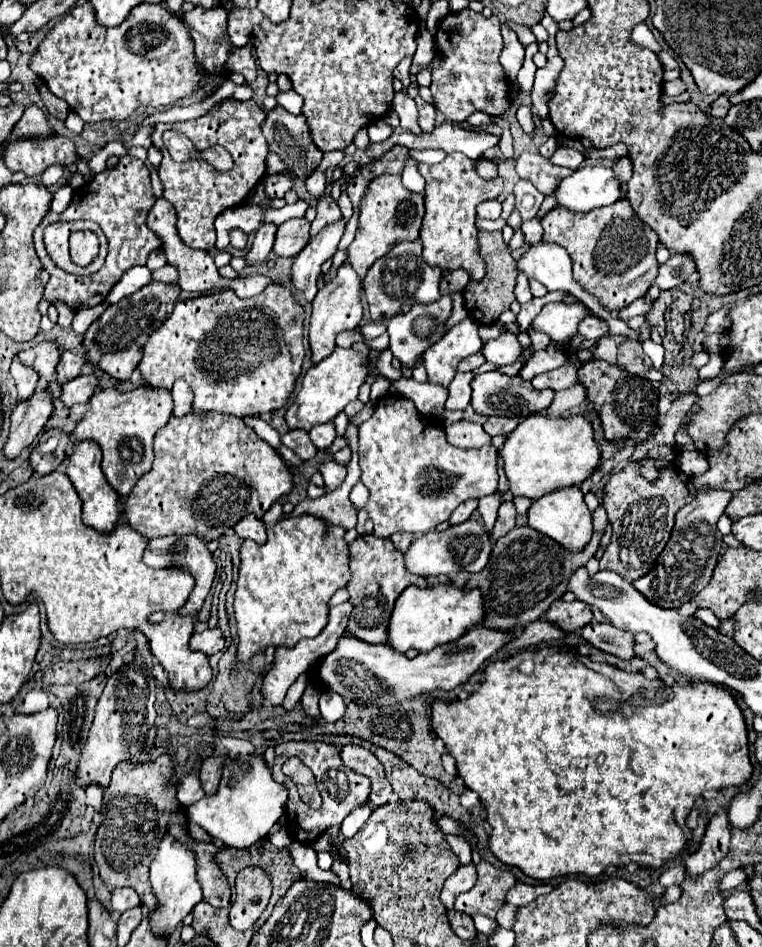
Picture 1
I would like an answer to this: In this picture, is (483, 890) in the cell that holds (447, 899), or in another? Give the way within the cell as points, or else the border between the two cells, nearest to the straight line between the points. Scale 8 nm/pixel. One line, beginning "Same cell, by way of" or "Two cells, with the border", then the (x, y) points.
Two cells, with the border (454, 908), (454, 903), (455, 900), (458, 898), (458, 895), (468, 892), (476, 884), (477, 865)

